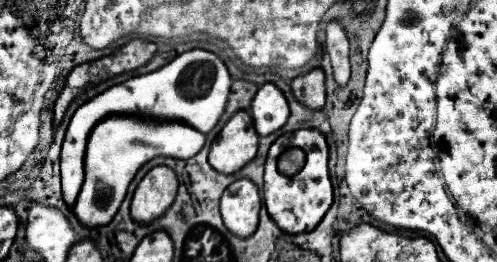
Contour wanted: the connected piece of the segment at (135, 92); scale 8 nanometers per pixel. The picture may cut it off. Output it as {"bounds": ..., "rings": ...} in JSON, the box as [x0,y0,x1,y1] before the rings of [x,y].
{"bounds":[60,49,232,207],"rings":[[[192,49],[164,67],[132,77],[120,85],[114,85],[106,89],[104,93],[92,97],[84,105],[80,105],[70,119],[70,125],[66,129],[66,137],[62,143],[62,155],[60,155],[60,171],[62,171],[62,193],[64,201],[72,207],[76,201],[76,195],[84,181],[84,151],[86,141],[92,131],[92,127],[102,121],[104,117],[112,113],[134,113],[134,115],[150,115],[150,117],[180,117],[180,121],[188,121],[188,125],[200,129],[202,133],[212,131],[212,127],[218,123],[220,115],[224,113],[226,99],[230,93],[232,77],[224,65],[224,61],[206,49]]]}

